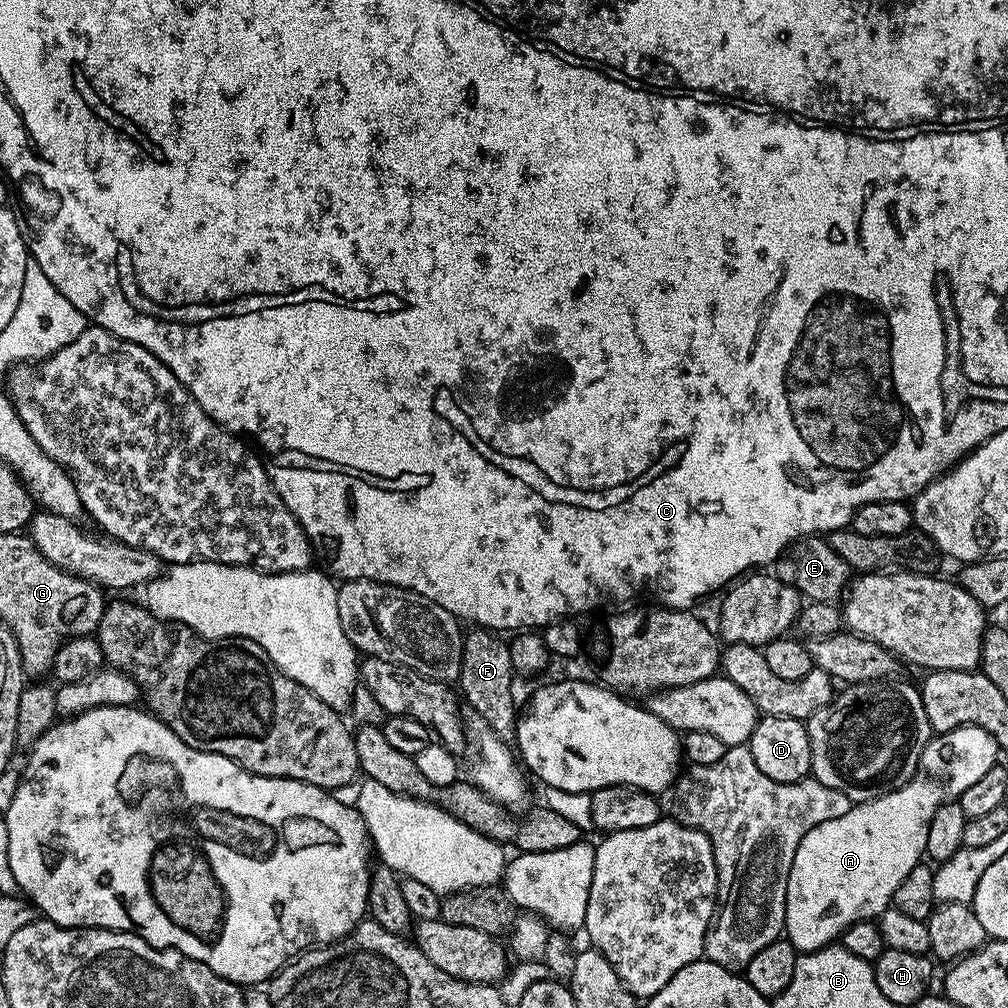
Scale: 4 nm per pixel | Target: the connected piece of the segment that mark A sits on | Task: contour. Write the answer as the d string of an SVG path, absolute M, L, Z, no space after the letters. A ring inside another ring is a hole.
M962 724L949 732L933 735L918 758L916 773L901 788L884 792L872 800L853 803L842 818L830 818L814 826L814 830L802 838L786 881L783 931L797 953L817 952L839 941L841 934L861 918L879 918L891 905L894 890L902 886L902 878L925 859L926 838L936 811L944 804L959 801L960 795L974 786L986 770L997 767L996 755L994 738L977 724Z

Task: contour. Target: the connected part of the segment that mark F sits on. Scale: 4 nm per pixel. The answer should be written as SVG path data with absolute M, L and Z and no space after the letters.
M477 627L469 631L464 638L464 657L460 667L459 695L464 695L463 703L472 707L471 711L483 718L491 726L492 730L501 738L509 742L516 738L516 721L518 719L518 708L516 712L516 696L512 693L512 659L510 658L510 647L500 640L501 637L495 631Z

